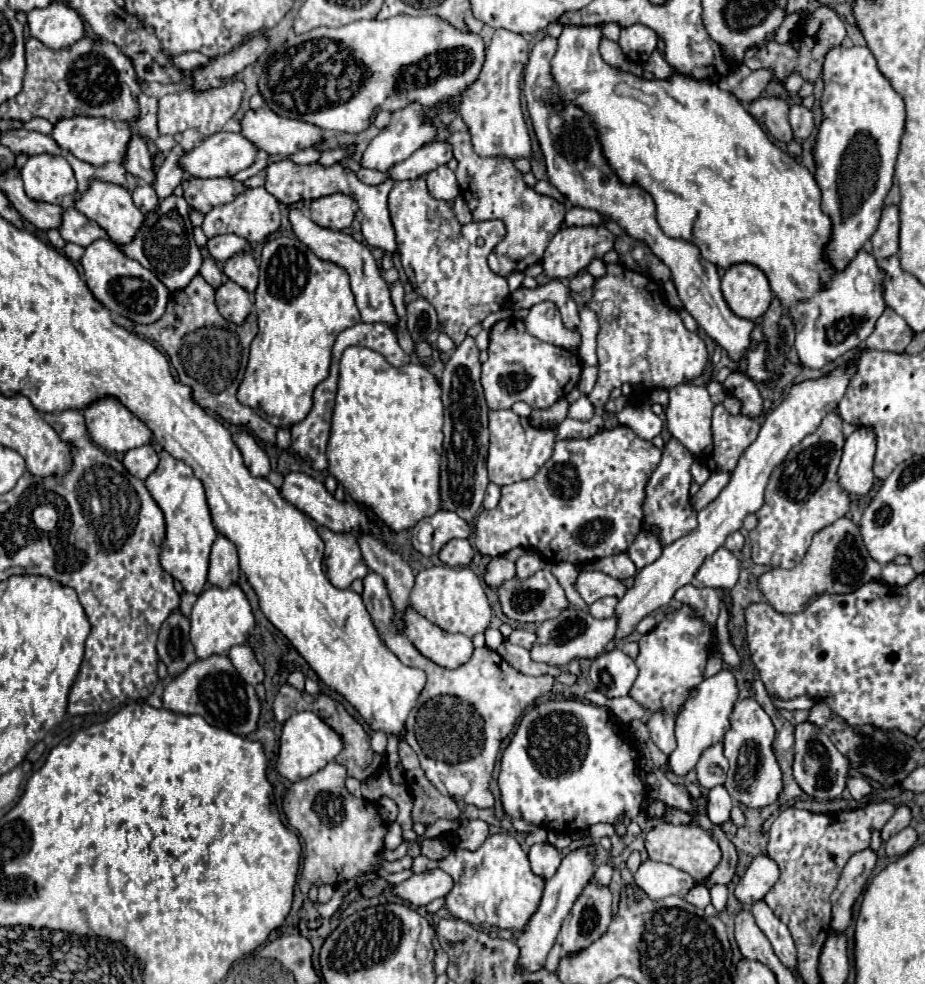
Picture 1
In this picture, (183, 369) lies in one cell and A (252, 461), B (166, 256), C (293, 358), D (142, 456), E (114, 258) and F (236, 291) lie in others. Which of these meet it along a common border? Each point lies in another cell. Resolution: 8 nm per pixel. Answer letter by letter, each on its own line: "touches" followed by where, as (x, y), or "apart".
A: touches (251, 433)
B: touches (186, 285)
C: touches (243, 374)
D: apart
E: touches (142, 323)
F: touches (224, 317)

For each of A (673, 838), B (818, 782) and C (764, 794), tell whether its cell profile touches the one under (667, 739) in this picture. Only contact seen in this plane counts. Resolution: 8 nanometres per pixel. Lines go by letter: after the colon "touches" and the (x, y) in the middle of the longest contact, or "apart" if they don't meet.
A: apart
B: apart
C: apart

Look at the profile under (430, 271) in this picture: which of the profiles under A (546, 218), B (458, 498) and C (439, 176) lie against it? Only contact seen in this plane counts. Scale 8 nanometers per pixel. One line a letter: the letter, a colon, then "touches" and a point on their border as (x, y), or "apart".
A: touches (495, 244)
B: touches (462, 341)
C: touches (434, 196)

